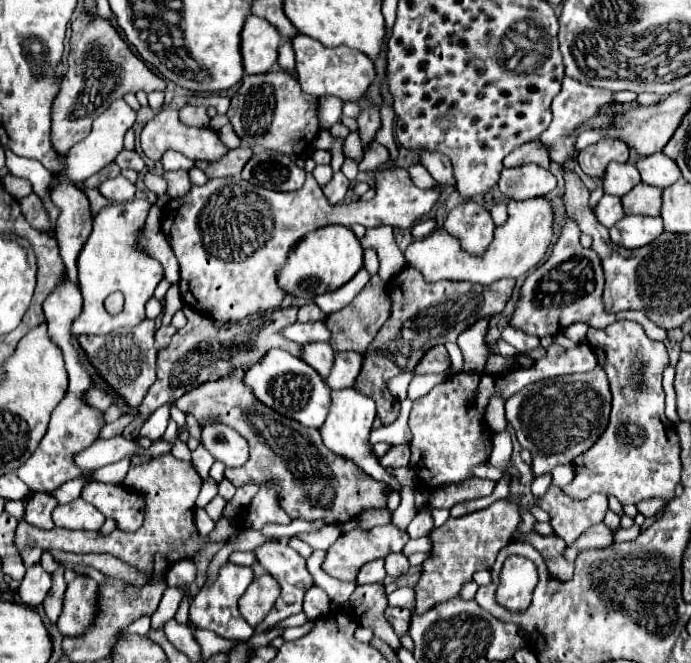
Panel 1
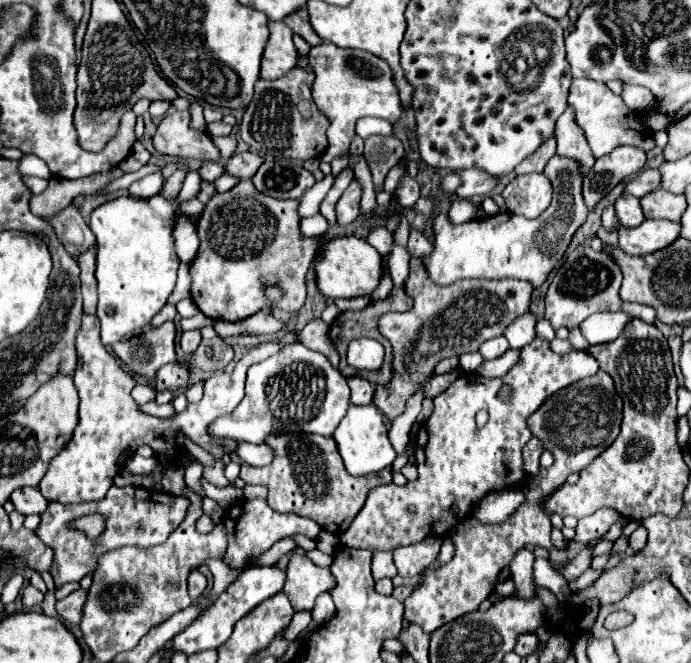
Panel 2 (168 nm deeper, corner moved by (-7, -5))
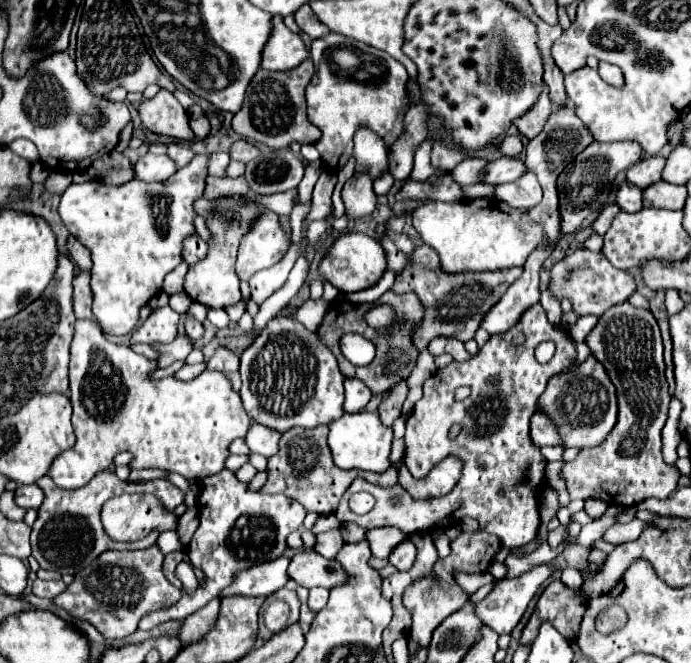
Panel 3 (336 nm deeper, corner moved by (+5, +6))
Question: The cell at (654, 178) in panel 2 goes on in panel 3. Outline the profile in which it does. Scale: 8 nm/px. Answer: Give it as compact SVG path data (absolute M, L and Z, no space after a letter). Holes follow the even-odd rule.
M650 156L646 160L640 160L632 168L626 170L626 176L632 184L638 184L642 190L662 180L662 170L666 166L664 156Z

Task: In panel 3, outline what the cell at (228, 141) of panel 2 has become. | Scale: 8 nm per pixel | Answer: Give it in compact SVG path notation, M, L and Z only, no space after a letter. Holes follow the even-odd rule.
M202 116L202 118L198 119L191 119L190 127L197 138L206 138L208 132L210 132L210 124L208 124L208 118L206 118L206 116Z

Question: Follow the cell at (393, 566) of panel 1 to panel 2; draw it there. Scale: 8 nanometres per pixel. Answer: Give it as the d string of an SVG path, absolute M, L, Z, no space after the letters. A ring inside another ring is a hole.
M428 537L420 543L400 547L394 551L394 563L400 577L414 577L420 575L428 565L434 563L442 545L442 537Z

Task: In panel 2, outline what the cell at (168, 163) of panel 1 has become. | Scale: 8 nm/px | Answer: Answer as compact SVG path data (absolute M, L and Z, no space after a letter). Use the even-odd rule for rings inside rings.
M204 163L200 169L198 169L198 173L200 173L200 177L204 179L204 181L216 181L222 173L224 173L224 165L222 163Z

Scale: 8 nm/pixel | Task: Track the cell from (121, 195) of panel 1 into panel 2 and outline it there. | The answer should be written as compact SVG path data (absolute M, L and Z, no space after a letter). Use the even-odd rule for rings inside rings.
M152 173L152 175L146 175L144 179L132 183L132 185L128 187L128 193L130 193L132 197L136 197L136 199L146 199L146 197L158 195L160 189L162 189L162 185L164 185L162 175L160 175L160 173Z

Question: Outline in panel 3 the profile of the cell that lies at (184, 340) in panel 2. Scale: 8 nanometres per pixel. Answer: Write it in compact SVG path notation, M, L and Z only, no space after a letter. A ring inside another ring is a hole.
M186 320L184 322L184 330L192 340L198 340L204 336L204 326L198 320Z

